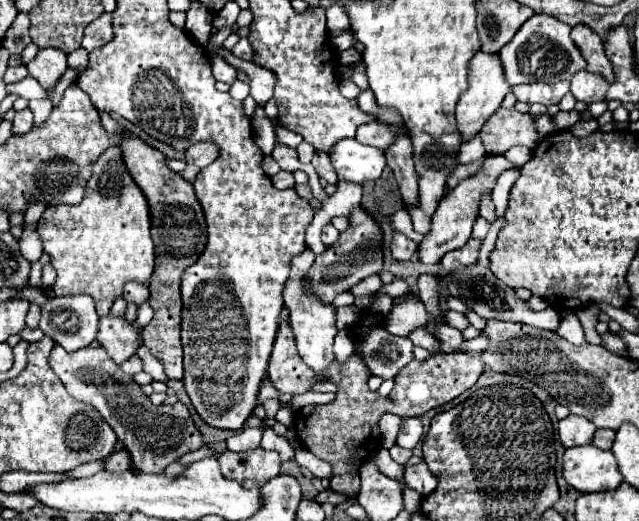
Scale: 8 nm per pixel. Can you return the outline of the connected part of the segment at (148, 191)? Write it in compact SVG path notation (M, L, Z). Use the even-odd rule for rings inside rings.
M123 131L119 137L123 163L139 185L143 195L149 203L149 217L151 217L151 237L155 241L155 271L149 283L151 297L149 305L153 309L153 319L141 331L143 345L163 363L165 375L169 379L183 379L183 349L179 339L179 325L181 325L181 273L201 255L205 247L205 217L201 213L201 205L193 193L193 185L185 181L181 175L173 173L167 163L165 155L159 149L149 147L143 139L133 135L131 131Z

